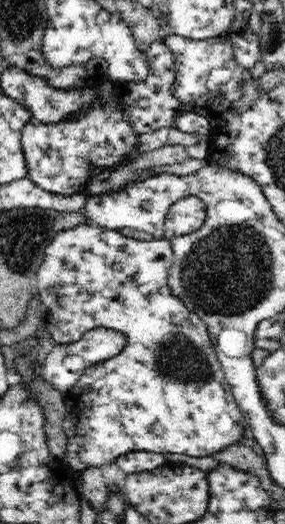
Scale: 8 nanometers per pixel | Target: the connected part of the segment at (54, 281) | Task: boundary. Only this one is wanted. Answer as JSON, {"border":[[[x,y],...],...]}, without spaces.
{"border":[[[92,224],[60,230],[60,232],[56,232],[53,240],[54,243],[46,247],[42,264],[38,266],[32,283],[34,293],[38,294],[40,302],[49,310],[49,320],[45,329],[49,340],[58,346],[70,346],[70,344],[80,342],[88,331],[99,328],[120,331],[128,339],[128,347],[118,356],[86,368],[81,373],[78,382],[71,389],[63,392],[66,401],[66,416],[61,425],[67,442],[66,448],[64,448],[64,456],[62,456],[62,465],[68,466],[78,476],[80,472],[84,472],[88,468],[110,466],[110,464],[117,462],[117,458],[133,452],[153,452],[163,455],[186,454],[186,456],[192,456],[192,458],[204,458],[204,456],[213,457],[215,454],[224,453],[231,449],[231,446],[237,445],[240,438],[244,436],[244,426],[247,425],[247,420],[232,394],[205,324],[196,313],[193,313],[182,302],[181,298],[174,296],[172,292],[169,285],[169,270],[173,265],[173,250],[168,238],[159,241],[154,239],[150,241],[133,239],[122,235],[119,230]]]}

